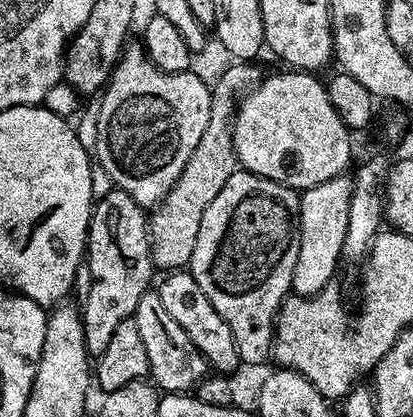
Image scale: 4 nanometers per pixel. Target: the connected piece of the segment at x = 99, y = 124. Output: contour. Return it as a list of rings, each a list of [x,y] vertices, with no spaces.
[[[128,43],[123,51],[119,53],[119,61],[115,64],[115,69],[111,72],[111,78],[107,81],[102,93],[103,101],[99,104],[99,117],[95,120],[95,152],[93,148],[93,156],[101,167],[107,171],[107,176],[112,180],[114,187],[120,192],[127,192],[138,202],[144,210],[150,210],[159,204],[165,198],[165,194],[169,194],[171,187],[177,182],[177,178],[181,174],[181,170],[185,170],[185,162],[189,162],[189,154],[193,154],[193,150],[197,150],[197,142],[201,142],[201,134],[205,134],[205,126],[209,122],[209,110],[211,109],[211,88],[199,76],[194,76],[194,71],[186,72],[166,72],[158,68],[155,63],[147,56],[147,49],[142,43]]]

